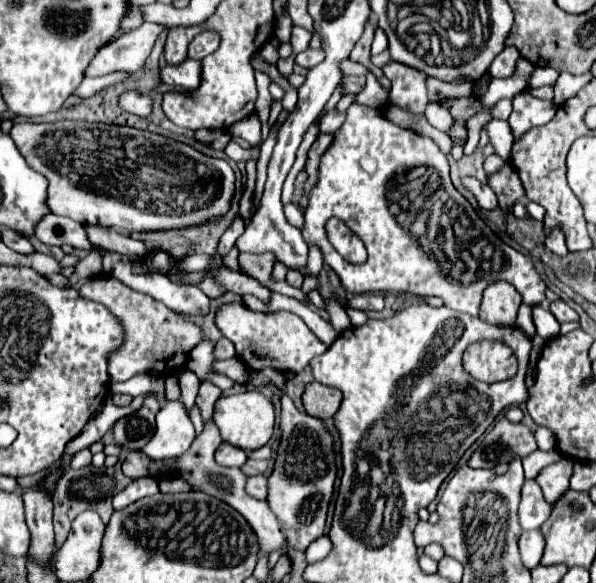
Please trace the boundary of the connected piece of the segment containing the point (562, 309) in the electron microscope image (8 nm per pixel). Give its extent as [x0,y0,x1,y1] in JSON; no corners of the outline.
[550,300,578,324]

